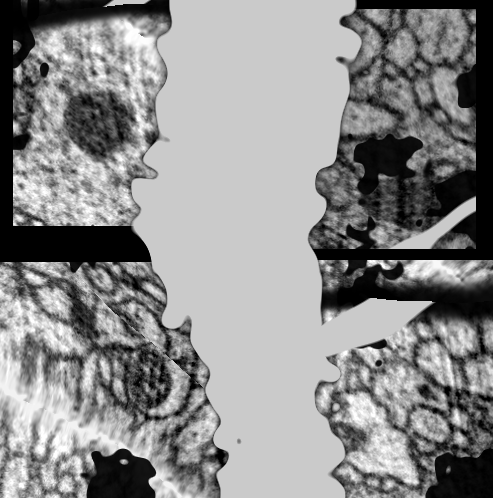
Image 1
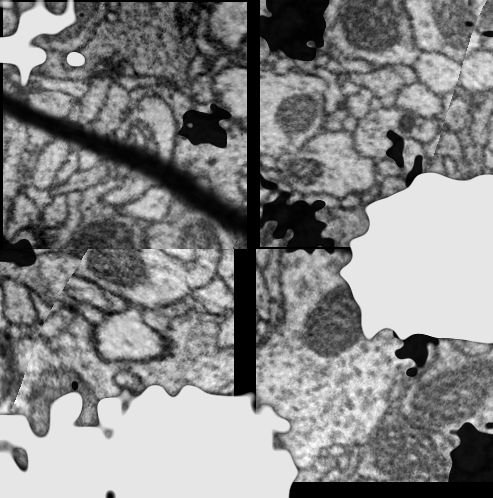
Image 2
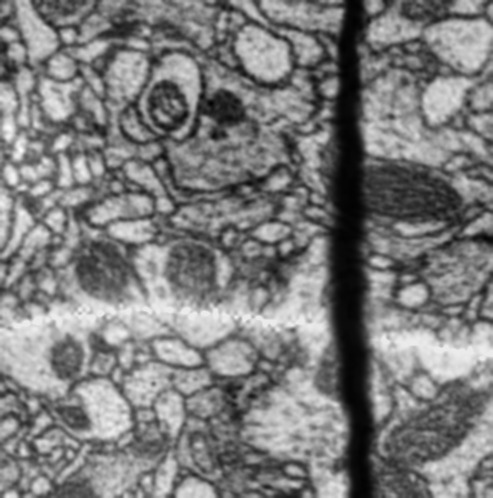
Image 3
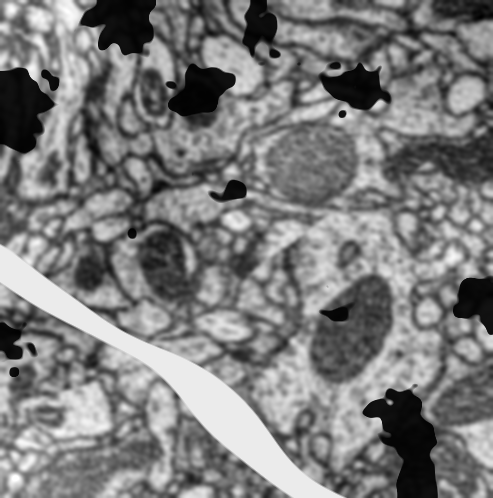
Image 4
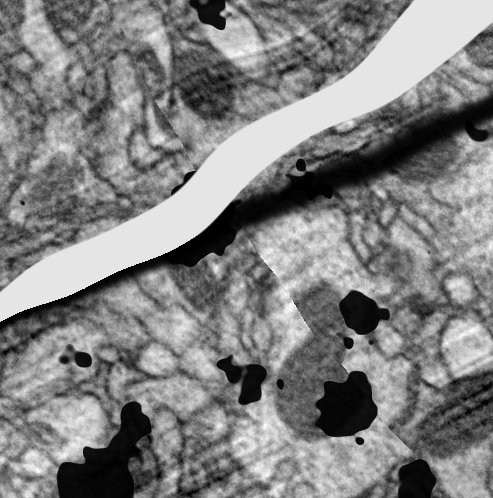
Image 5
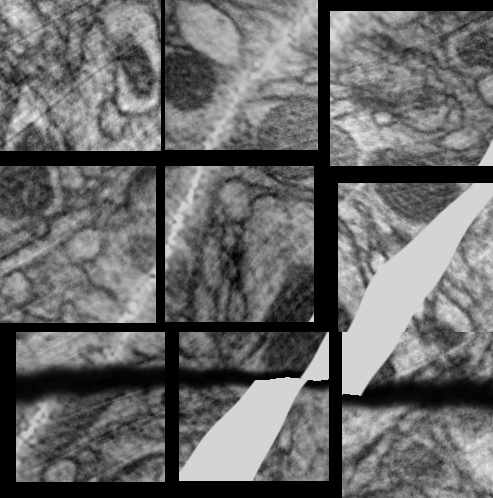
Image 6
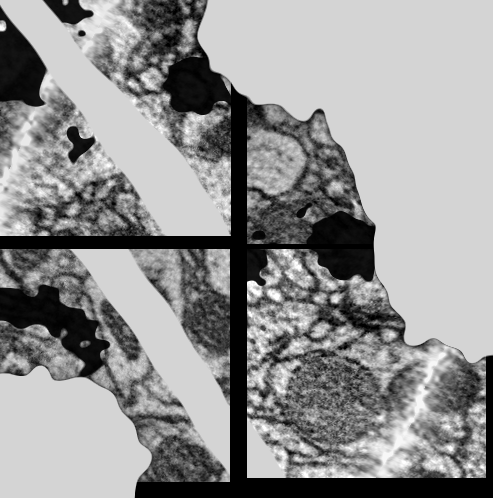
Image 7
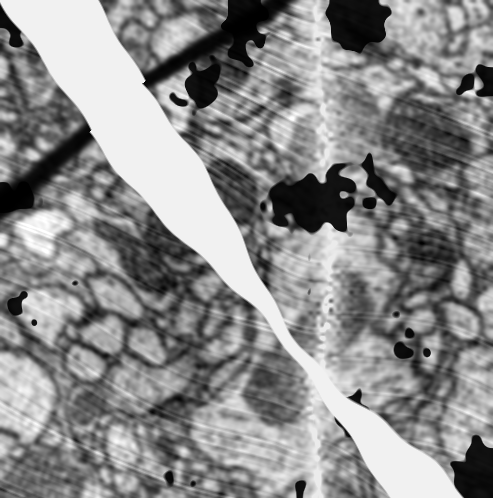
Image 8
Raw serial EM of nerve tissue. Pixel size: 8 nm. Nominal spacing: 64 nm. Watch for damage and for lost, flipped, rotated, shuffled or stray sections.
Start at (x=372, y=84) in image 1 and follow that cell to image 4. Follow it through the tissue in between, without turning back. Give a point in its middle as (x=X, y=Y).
(x=401, y=57)

